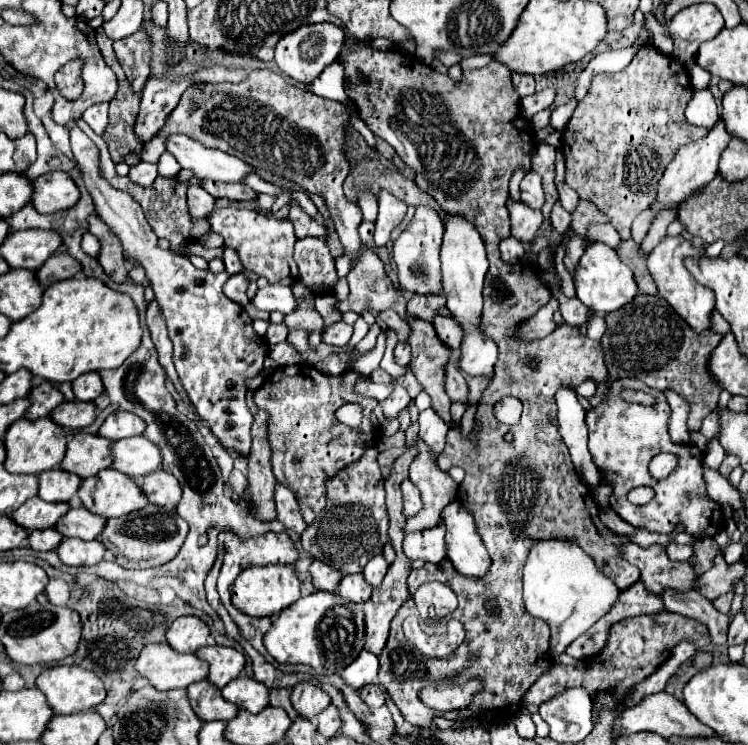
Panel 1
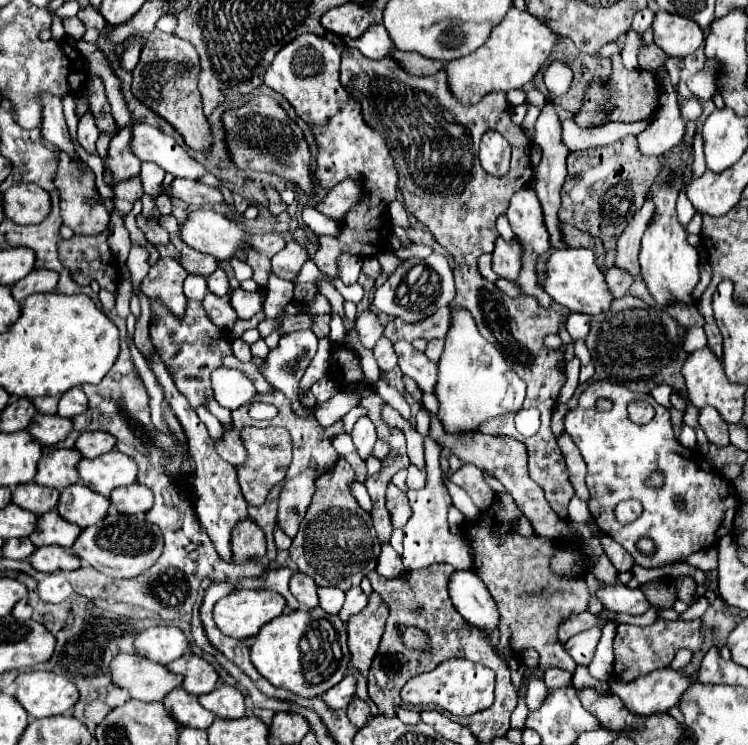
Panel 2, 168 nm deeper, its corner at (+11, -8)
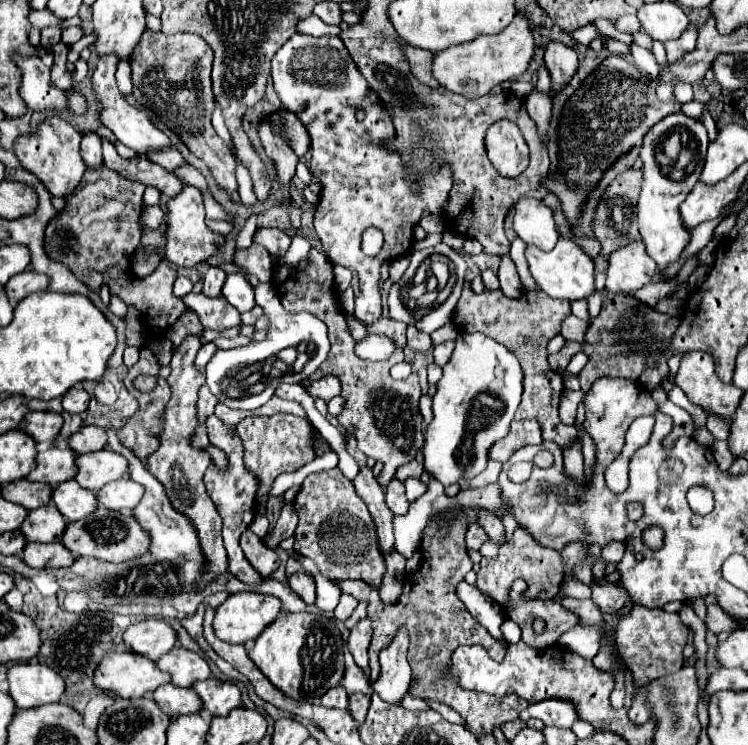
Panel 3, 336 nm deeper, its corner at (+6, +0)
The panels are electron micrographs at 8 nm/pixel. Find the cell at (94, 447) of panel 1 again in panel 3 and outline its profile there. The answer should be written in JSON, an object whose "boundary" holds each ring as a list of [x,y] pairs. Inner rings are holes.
{"boundary":[[[49,448],[37,454],[37,468],[27,476],[29,480],[53,484],[57,488],[61,482],[73,480],[77,474],[77,454],[71,452],[71,448]]]}

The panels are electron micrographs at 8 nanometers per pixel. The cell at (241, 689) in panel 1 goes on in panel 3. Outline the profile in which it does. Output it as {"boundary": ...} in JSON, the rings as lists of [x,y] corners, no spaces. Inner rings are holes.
{"boundary":[[[209,678],[193,684],[195,692],[203,700],[203,708],[213,716],[227,716],[233,708],[241,704],[241,690],[229,680]]]}

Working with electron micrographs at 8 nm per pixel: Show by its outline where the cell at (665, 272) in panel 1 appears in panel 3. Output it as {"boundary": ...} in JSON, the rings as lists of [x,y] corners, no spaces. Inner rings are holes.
{"boundary":[[[669,114],[661,122],[657,122],[643,138],[641,148],[641,160],[643,160],[643,190],[639,196],[639,232],[643,238],[643,244],[647,248],[647,254],[655,260],[659,270],[665,270],[669,264],[677,262],[685,250],[685,246],[691,242],[691,232],[681,224],[681,212],[679,206],[685,200],[685,196],[691,192],[693,184],[699,180],[701,168],[705,164],[705,152],[707,152],[707,128],[683,114]],[[679,130],[687,130],[691,136],[689,148],[683,148],[677,158],[671,158],[665,154],[665,140]]]}

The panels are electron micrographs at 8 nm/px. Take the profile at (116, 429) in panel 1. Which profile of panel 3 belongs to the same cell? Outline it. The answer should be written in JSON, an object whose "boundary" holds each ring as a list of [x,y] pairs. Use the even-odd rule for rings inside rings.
{"boundary":[[[81,426],[81,430],[75,432],[69,440],[69,448],[75,454],[103,450],[105,444],[107,444],[107,434],[103,432],[103,428],[97,428],[97,426]]]}

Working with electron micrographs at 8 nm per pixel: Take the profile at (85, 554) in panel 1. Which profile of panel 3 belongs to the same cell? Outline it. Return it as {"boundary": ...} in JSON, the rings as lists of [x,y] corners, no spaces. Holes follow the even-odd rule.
{"boundary":[[[27,542],[23,560],[31,568],[61,568],[73,564],[75,556],[63,544]]]}

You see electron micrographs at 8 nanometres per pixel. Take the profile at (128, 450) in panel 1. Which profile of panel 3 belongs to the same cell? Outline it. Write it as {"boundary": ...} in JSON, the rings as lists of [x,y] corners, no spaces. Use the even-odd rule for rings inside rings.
{"boundary":[[[99,450],[91,454],[77,456],[77,476],[75,480],[93,492],[101,490],[107,482],[129,478],[129,462],[113,452],[113,450]]]}

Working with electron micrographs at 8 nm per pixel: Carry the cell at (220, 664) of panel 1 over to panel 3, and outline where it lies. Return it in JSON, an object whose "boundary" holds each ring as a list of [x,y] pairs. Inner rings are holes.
{"boundary":[[[175,646],[171,652],[161,656],[157,666],[171,674],[171,684],[175,686],[193,686],[195,682],[207,680],[211,676],[207,660],[183,646]]]}

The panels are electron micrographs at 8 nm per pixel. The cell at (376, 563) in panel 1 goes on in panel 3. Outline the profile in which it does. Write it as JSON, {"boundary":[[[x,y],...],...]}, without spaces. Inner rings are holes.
{"boundary":[[[343,594],[339,600],[339,606],[335,608],[335,618],[345,622],[353,614],[355,608],[357,608],[357,600],[353,600],[353,596],[349,596],[349,594]]]}

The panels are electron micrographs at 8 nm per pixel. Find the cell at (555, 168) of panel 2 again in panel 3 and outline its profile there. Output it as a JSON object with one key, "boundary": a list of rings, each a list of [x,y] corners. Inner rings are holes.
{"boundary":[[[549,42],[545,50],[545,66],[551,74],[551,92],[559,94],[579,70],[577,52],[561,42]]]}

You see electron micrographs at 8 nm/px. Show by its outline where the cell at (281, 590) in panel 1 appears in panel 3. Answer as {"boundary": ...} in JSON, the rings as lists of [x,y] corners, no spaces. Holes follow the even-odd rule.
{"boundary":[[[261,592],[231,594],[215,612],[217,636],[231,644],[255,640],[281,612],[281,600]]]}

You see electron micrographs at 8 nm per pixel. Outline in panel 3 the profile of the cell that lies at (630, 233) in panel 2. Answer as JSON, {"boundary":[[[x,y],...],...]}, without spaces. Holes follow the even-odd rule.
{"boundary":[[[635,240],[633,244],[627,244],[625,248],[619,248],[617,252],[613,252],[613,256],[609,256],[605,288],[613,294],[633,294],[635,290],[649,284],[655,272],[657,266],[647,256],[643,242]]]}

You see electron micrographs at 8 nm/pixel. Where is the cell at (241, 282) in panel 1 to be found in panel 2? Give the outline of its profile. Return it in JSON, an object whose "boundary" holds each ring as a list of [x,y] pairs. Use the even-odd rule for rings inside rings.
{"boundary":[[[210,292],[204,296],[202,300],[202,308],[206,312],[206,316],[218,326],[218,328],[224,328],[224,330],[232,330],[234,322],[236,322],[236,312],[232,312],[232,306],[228,304],[228,296],[224,298],[218,298],[218,296],[212,296]]]}

